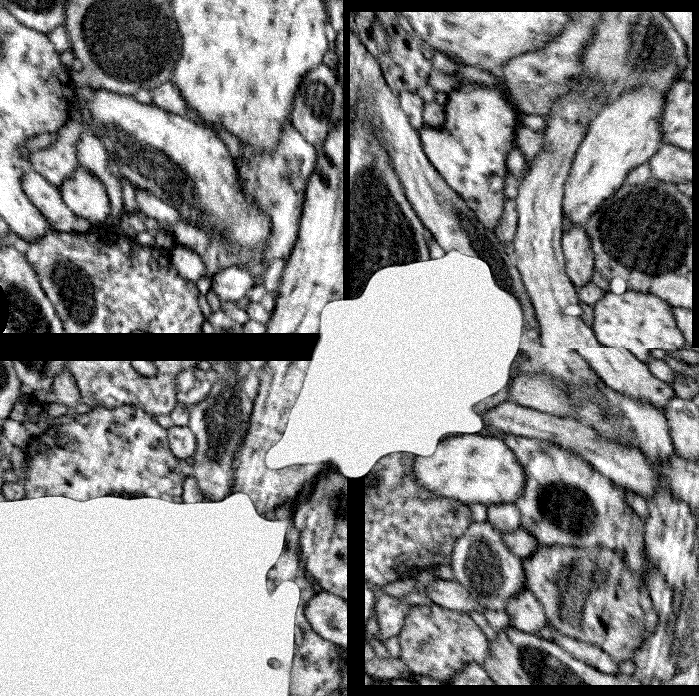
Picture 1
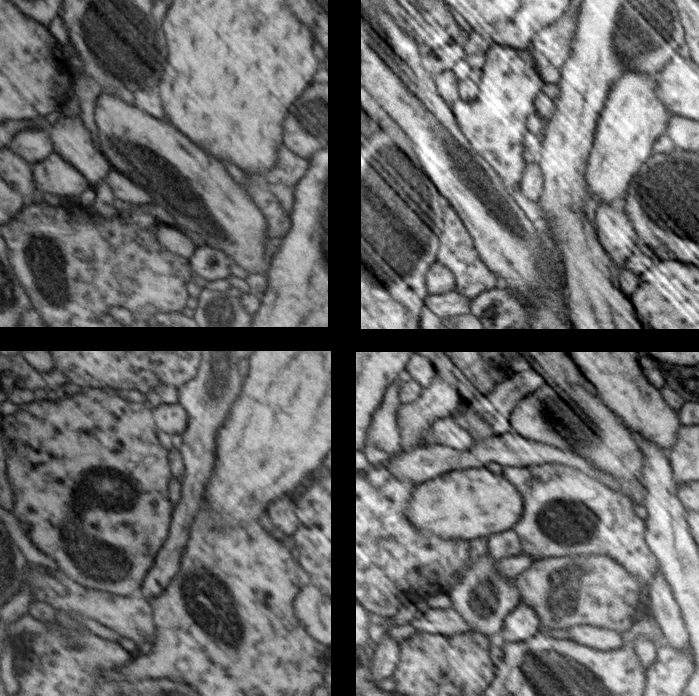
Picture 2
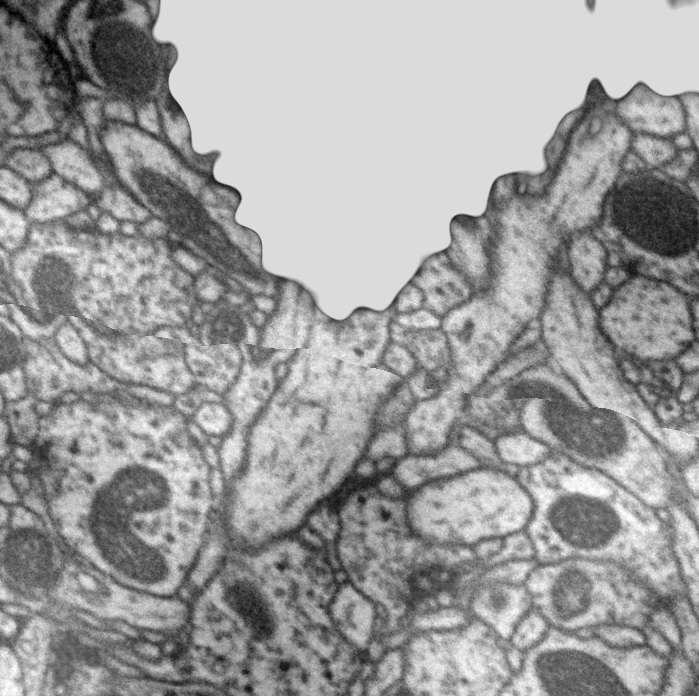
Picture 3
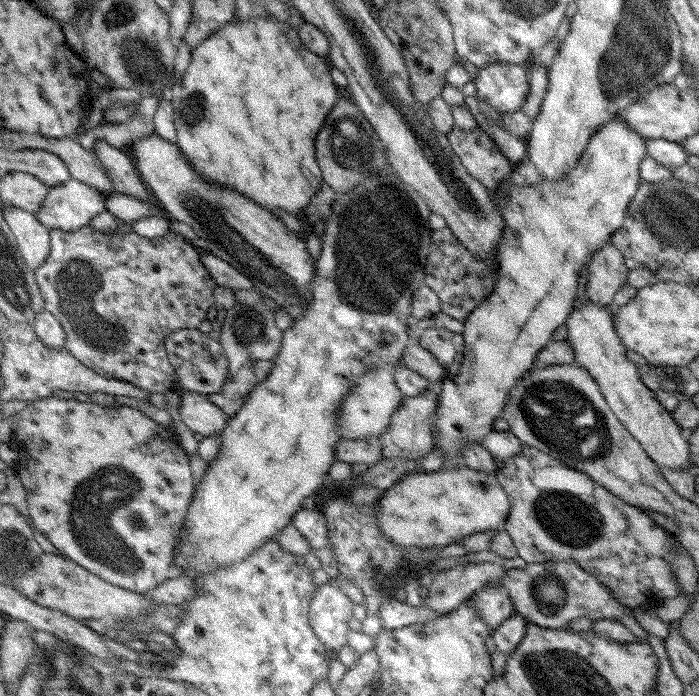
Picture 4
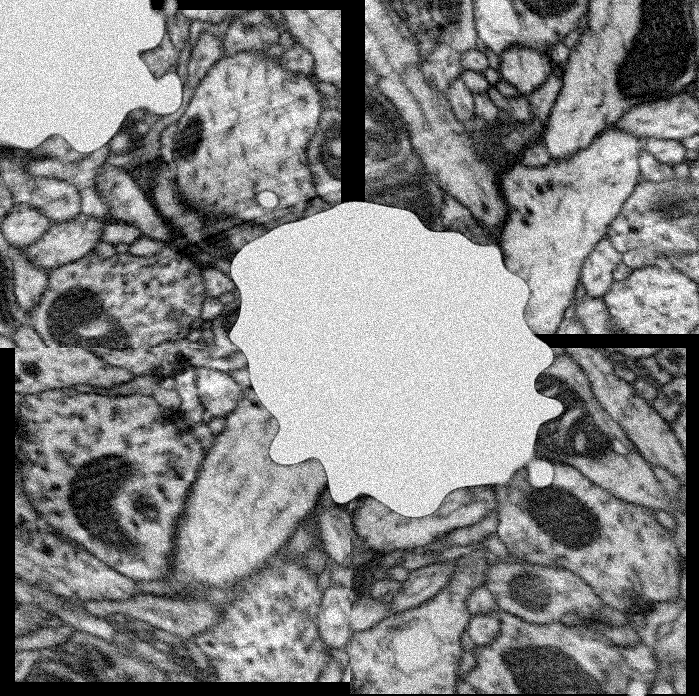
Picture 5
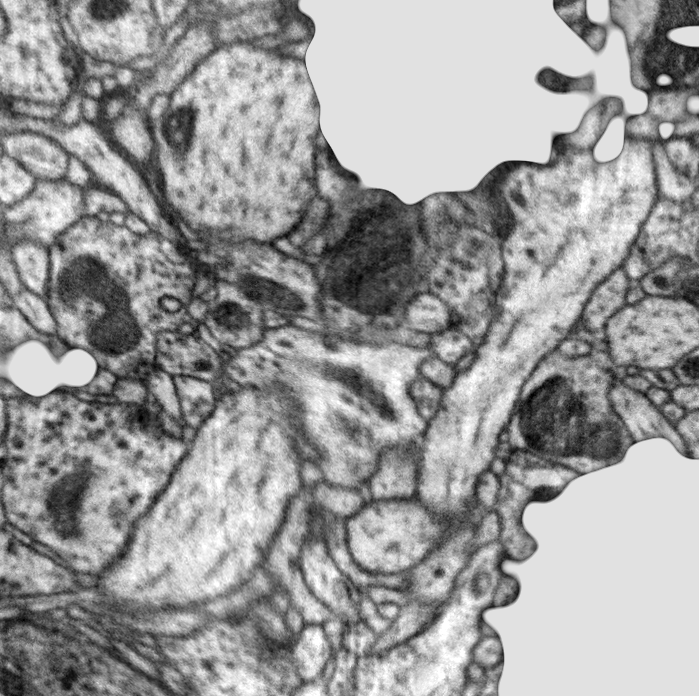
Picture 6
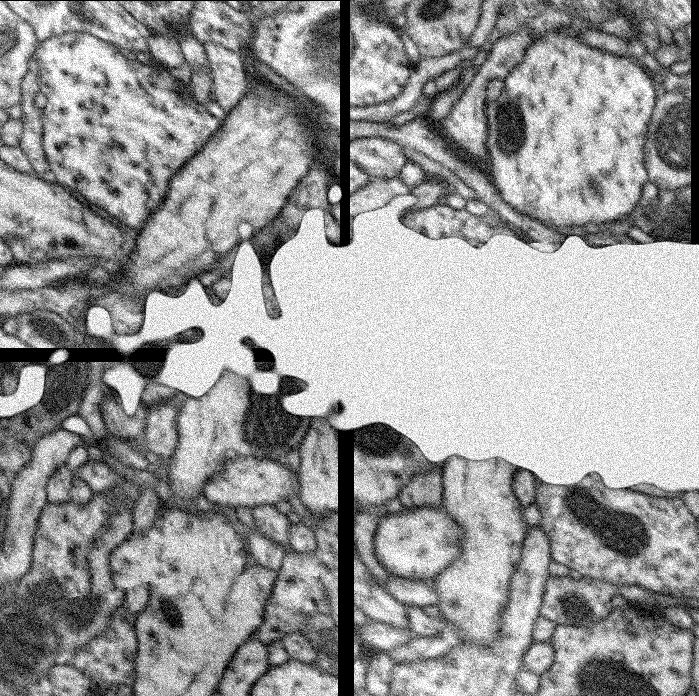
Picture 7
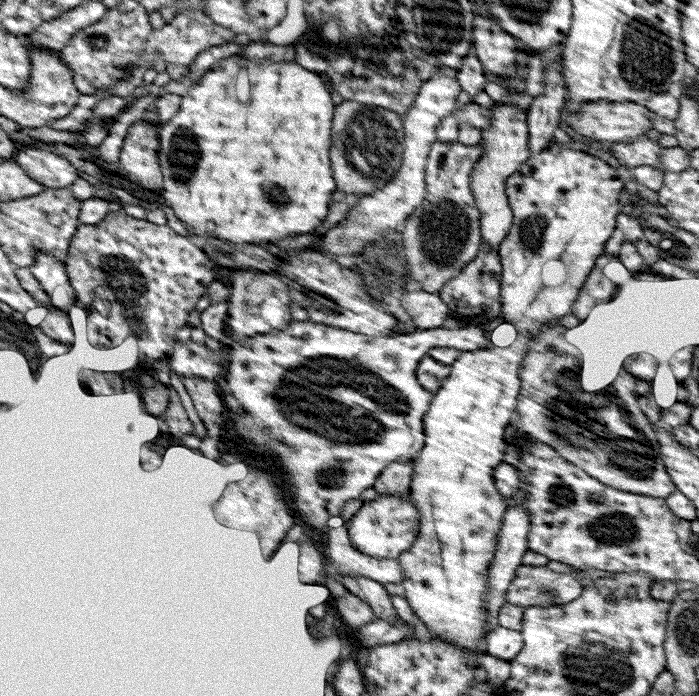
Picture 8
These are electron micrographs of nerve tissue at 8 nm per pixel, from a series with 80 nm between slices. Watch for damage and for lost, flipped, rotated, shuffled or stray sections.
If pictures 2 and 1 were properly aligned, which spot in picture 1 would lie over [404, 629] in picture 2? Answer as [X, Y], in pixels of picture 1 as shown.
[402, 595]

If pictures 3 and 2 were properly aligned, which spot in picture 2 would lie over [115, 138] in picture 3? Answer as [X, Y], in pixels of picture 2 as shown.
[112, 119]

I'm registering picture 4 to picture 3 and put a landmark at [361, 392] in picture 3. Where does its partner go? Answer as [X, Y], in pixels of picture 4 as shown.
[342, 389]

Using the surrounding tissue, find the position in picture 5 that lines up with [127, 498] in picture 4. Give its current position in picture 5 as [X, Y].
[132, 482]

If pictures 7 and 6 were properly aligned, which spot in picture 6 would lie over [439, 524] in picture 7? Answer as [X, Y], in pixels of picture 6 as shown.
[403, 525]

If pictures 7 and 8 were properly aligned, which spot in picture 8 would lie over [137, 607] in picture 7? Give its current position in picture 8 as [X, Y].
[498, 231]

